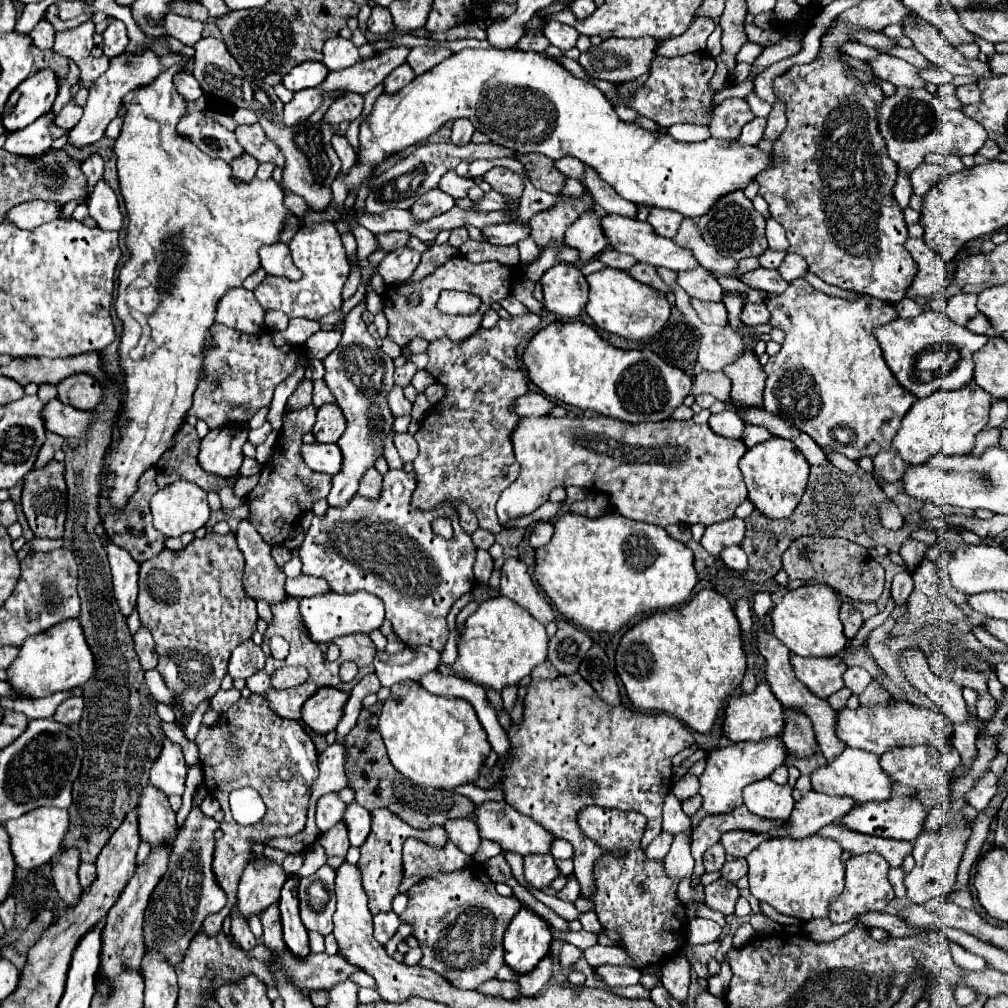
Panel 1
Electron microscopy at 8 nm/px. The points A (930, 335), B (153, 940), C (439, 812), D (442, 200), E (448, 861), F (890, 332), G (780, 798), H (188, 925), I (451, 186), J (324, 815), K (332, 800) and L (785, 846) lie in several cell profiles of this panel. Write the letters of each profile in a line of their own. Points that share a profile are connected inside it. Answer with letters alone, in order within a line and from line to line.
A F
B H
C
D
E
G
I
J K
L

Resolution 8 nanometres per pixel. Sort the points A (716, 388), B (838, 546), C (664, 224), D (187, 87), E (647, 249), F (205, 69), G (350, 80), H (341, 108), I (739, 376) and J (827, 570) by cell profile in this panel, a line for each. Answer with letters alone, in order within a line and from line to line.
A
B J
C
D
E
F
G
H
I

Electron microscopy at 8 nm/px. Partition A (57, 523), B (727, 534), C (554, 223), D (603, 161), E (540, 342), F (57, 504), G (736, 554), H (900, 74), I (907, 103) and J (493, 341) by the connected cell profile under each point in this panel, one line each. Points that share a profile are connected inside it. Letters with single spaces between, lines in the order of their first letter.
A F
B
C
D
E
G
H
I
J

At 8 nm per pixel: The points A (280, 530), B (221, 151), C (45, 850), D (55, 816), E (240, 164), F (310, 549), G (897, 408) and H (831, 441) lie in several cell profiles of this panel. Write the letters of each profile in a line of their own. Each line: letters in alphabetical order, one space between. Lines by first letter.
A
B
C D
E
F
G H

